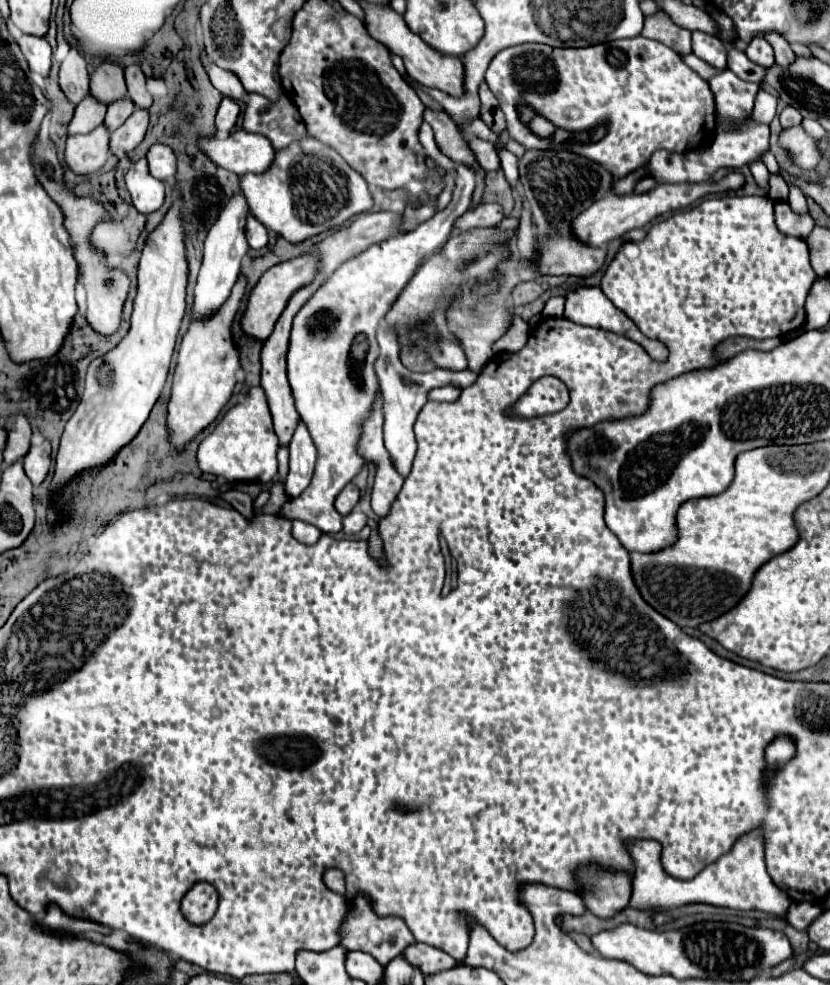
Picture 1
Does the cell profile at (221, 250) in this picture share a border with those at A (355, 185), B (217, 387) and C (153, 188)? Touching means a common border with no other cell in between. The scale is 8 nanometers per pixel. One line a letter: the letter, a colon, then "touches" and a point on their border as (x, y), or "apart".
A: touches (246, 199)
B: touches (225, 299)
C: apart

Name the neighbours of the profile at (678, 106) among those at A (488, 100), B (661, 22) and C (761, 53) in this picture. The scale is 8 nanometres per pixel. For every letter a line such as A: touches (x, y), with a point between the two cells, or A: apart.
A: touches (499, 103)
B: touches (663, 44)
C: apart

